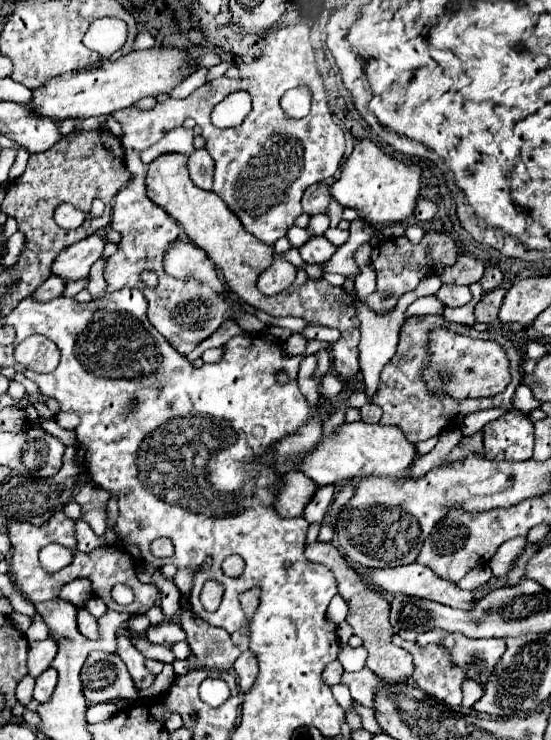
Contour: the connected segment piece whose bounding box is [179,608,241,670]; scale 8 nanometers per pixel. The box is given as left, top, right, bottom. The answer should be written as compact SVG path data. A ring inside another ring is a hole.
M179 610L179 624L183 622L183 630L187 634L187 644L193 656L207 668L231 670L233 660L241 654L237 646L233 646L231 636L223 628L215 628L195 616L191 610Z

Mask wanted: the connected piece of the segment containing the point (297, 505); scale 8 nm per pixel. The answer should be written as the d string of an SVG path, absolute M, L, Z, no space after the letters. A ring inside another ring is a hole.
M287 472L285 484L279 490L279 500L275 502L279 516L283 518L303 516L303 510L311 502L315 490L317 484L311 478L307 478L303 472Z

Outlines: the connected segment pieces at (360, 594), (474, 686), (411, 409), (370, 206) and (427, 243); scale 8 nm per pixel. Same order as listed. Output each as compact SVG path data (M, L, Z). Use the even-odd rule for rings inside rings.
M325 542L307 544L305 546L305 556L307 556L309 562L323 564L323 566L331 568L331 572L335 574L339 596L349 604L347 622L351 624L353 634L363 640L363 646L369 652L367 668L371 668L383 682L407 680L411 676L411 672L413 672L413 660L411 660L411 654L407 650L391 644L391 636L395 634L395 628L389 622L389 602L377 590L369 588L361 580L361 576L343 560L343 556L339 554L339 550L333 544L325 544Z
M465 680L463 682L463 708L473 708L473 704L483 696L483 688L481 684L477 684L475 680Z
M423 316L423 318L407 318L405 324L401 326L399 334L399 343L397 351L391 361L385 366L381 374L381 384L379 384L379 392L377 392L377 398L375 398L375 404L381 406L383 410L383 422L381 424L393 424L393 426L399 426L403 430L403 434L407 436L407 440L411 440L413 444L415 442L421 442L421 440L427 440L431 436L439 436L441 432L445 432L449 426L453 428L457 422L451 422L459 416L459 426L463 424L463 418L467 414L473 414L473 412L479 412L479 410L489 410L489 408L505 408L507 412L515 410L513 408L513 394L515 394L515 388L523 382L523 372L521 372L521 354L517 350L517 346L507 340L505 336L497 334L497 332L477 332L475 328L469 328L469 326L461 326L461 324L453 324L453 322L447 322L443 316ZM433 328L447 328L451 332L457 332L457 334L467 334L467 336L477 336L477 338L487 338L487 340L493 340L493 342L499 342L505 352L509 354L509 360L511 360L511 366L513 366L513 380L511 384L507 386L505 392L501 392L499 396L493 396L493 398L477 398L477 400L471 400L471 398L465 398L465 400L455 400L451 396L435 396L427 390L427 384L423 384L423 378L421 378L421 372L423 368L427 366L429 362L429 332Z
M357 140L353 154L341 168L339 180L331 186L331 196L345 208L355 208L373 226L385 222L401 222L415 212L421 190L421 168L417 164L403 164L381 152L371 140Z
M435 230L427 232L425 238L419 244L411 244L403 236L401 238L395 238L395 240L381 242L379 246L373 248L373 256L371 256L371 268L377 272L377 290L365 302L375 312L377 310L395 308L399 296L403 296L409 290L415 290L417 284L419 284L419 280L423 276L429 276L431 274L433 262L449 264L449 262L455 262L455 258L457 258L457 246L455 246L453 238L447 236L447 234L439 234ZM381 292L391 292L391 294L389 294L389 298L383 298Z

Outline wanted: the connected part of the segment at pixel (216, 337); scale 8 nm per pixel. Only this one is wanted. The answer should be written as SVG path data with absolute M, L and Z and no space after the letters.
M225 320L207 340L203 340L189 356L187 356L187 360L189 362L193 362L195 358L199 358L207 348L215 348L215 346L223 346L229 338L233 338L233 336L237 336L237 334L243 334L243 330L233 322L233 320Z

